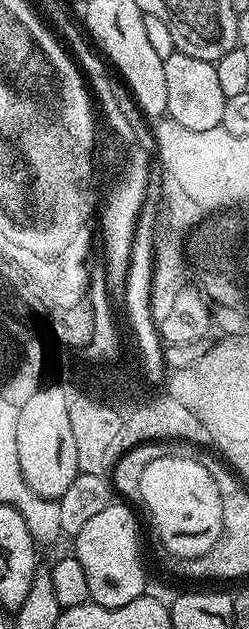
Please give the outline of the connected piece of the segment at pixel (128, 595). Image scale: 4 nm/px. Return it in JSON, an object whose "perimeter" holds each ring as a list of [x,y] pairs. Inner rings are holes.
{"perimeter":[[[112,503],[99,511],[94,518],[72,538],[72,555],[84,567],[88,578],[90,601],[100,607],[115,609],[132,603],[143,596],[146,589],[146,573],[142,570],[142,553],[138,550],[138,521],[129,504]]]}

